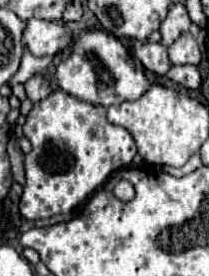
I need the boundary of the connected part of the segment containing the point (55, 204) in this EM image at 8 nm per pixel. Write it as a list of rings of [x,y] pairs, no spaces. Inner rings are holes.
[[[61,90],[53,92],[45,100],[33,104],[31,112],[27,114],[27,122],[23,126],[23,132],[33,144],[33,150],[25,156],[27,184],[23,188],[23,196],[21,196],[21,204],[19,204],[21,216],[27,220],[51,218],[57,214],[71,212],[81,202],[85,202],[99,186],[103,186],[111,172],[129,166],[133,156],[137,154],[137,146],[135,146],[135,140],[131,138],[131,134],[127,134],[127,130],[123,130],[121,126],[107,122],[107,110],[103,106],[95,106],[95,104],[77,100],[75,96],[69,96]],[[97,124],[103,126],[101,138],[97,138],[93,134],[93,126],[97,126]]]

